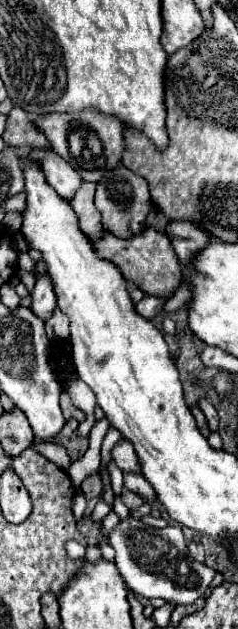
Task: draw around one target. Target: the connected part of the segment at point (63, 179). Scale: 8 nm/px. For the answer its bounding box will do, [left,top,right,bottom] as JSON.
[29,149,83,201]

